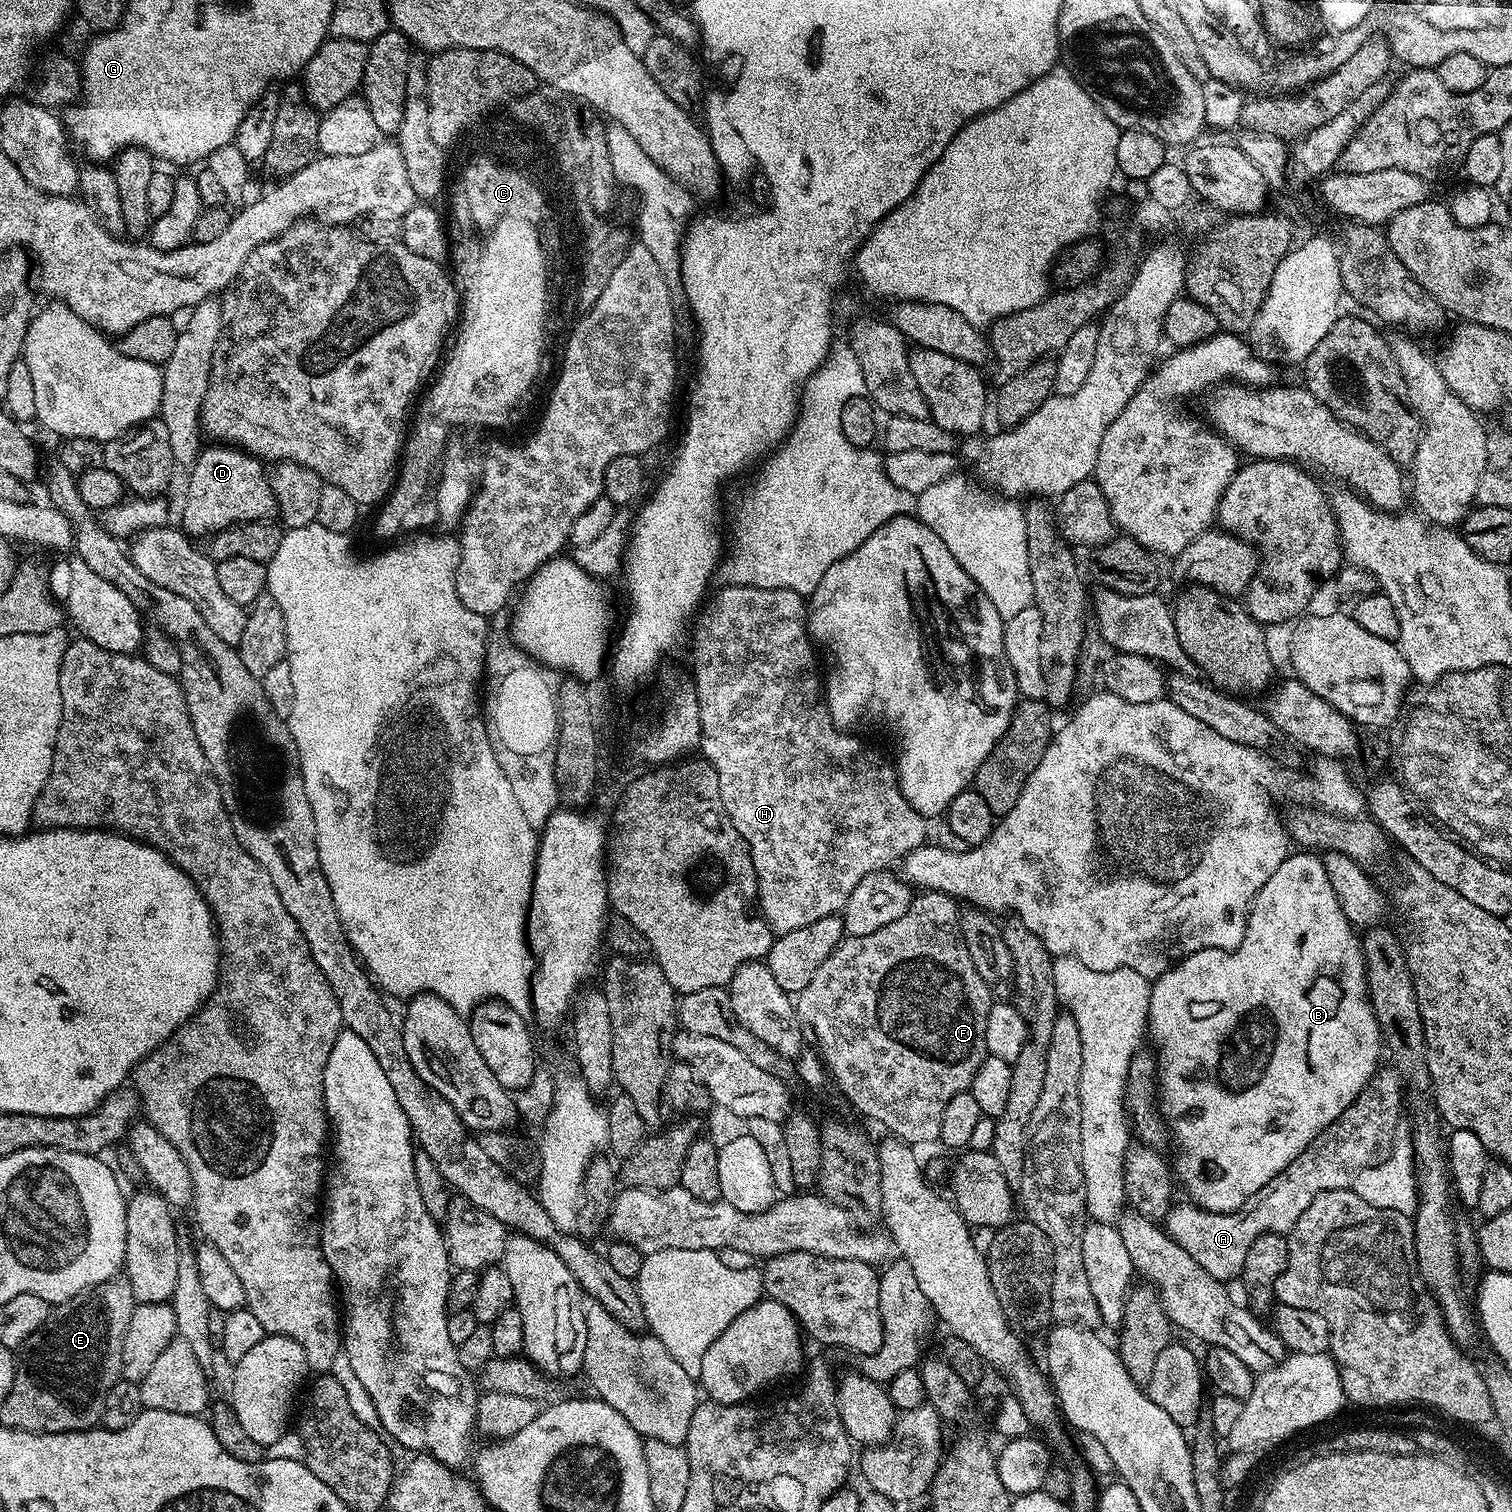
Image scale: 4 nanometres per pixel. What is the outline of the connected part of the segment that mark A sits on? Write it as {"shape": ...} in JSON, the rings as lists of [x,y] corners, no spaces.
{"shape":[[[1390,1066],[1381,1067],[1370,1078],[1362,1094],[1358,1094],[1358,1098],[1354,1098],[1354,1102],[1350,1102],[1350,1106],[1342,1110],[1340,1117],[1330,1126],[1326,1126],[1326,1130],[1322,1130],[1322,1134],[1318,1134],[1318,1138],[1314,1138],[1314,1142],[1310,1142],[1310,1146],[1306,1146],[1306,1150],[1302,1150],[1302,1154],[1298,1154],[1298,1158],[1294,1158],[1294,1162],[1290,1162],[1290,1166],[1286,1166],[1286,1170],[1278,1174],[1278,1178],[1262,1186],[1262,1190],[1258,1190],[1258,1194],[1254,1194],[1254,1198],[1245,1202],[1238,1211],[1211,1212],[1191,1202],[1176,1202],[1168,1209],[1162,1227],[1174,1242],[1178,1242],[1178,1246],[1186,1250],[1186,1254],[1190,1254],[1190,1258],[1194,1258],[1194,1262],[1198,1262],[1198,1266],[1202,1266],[1202,1270],[1206,1270],[1206,1274],[1221,1282],[1229,1282],[1228,1280],[1234,1279],[1235,1276],[1237,1279],[1244,1271],[1246,1253],[1250,1251],[1250,1246],[1254,1246],[1258,1237],[1267,1232],[1288,1233],[1294,1222],[1302,1218],[1302,1210],[1306,1210],[1306,1206],[1310,1206],[1310,1202],[1314,1202],[1318,1194],[1326,1190],[1349,1187],[1362,1169],[1371,1168],[1378,1158],[1389,1151],[1400,1124],[1400,1112],[1402,1116],[1400,1076]]]}

